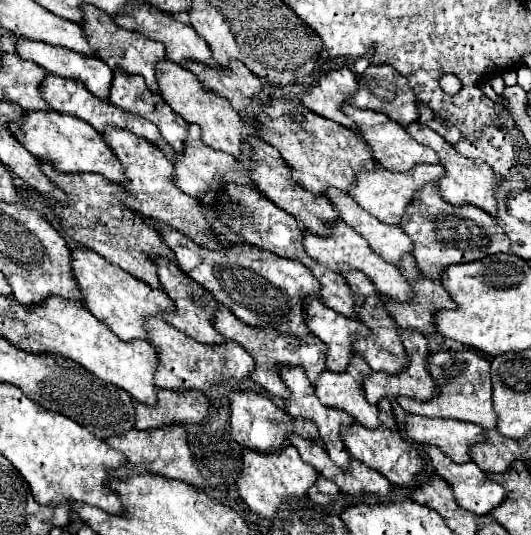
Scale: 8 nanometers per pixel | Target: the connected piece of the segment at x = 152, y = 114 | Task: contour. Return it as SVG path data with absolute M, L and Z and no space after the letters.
M114 70L114 80L112 80L112 86L110 86L110 104L126 110L126 112L132 112L132 114L138 114L146 120L150 120L152 124L158 126L162 138L176 150L176 152L182 152L182 140L184 136L188 134L188 122L184 118L180 118L176 112L170 110L170 106L166 106L164 98L152 90L148 90L148 86L144 86L144 78L140 76L134 76L134 74L124 74L122 70Z

